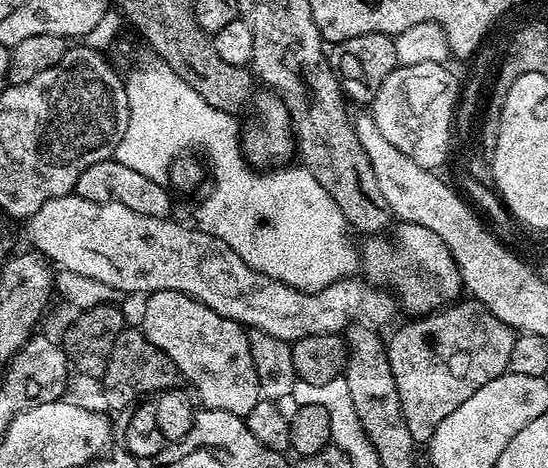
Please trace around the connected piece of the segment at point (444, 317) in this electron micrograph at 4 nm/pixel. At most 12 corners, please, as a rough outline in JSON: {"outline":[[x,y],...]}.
{"outline":[[478,303],[386,340],[419,445],[509,371],[517,333]]}

